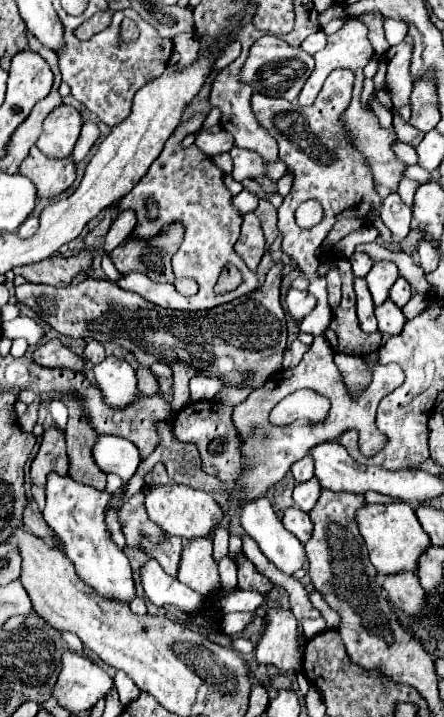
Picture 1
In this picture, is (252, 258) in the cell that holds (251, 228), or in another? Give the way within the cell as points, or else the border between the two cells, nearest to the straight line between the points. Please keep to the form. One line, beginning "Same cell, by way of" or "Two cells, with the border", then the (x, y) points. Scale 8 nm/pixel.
Same cell, by way of (259, 243)

